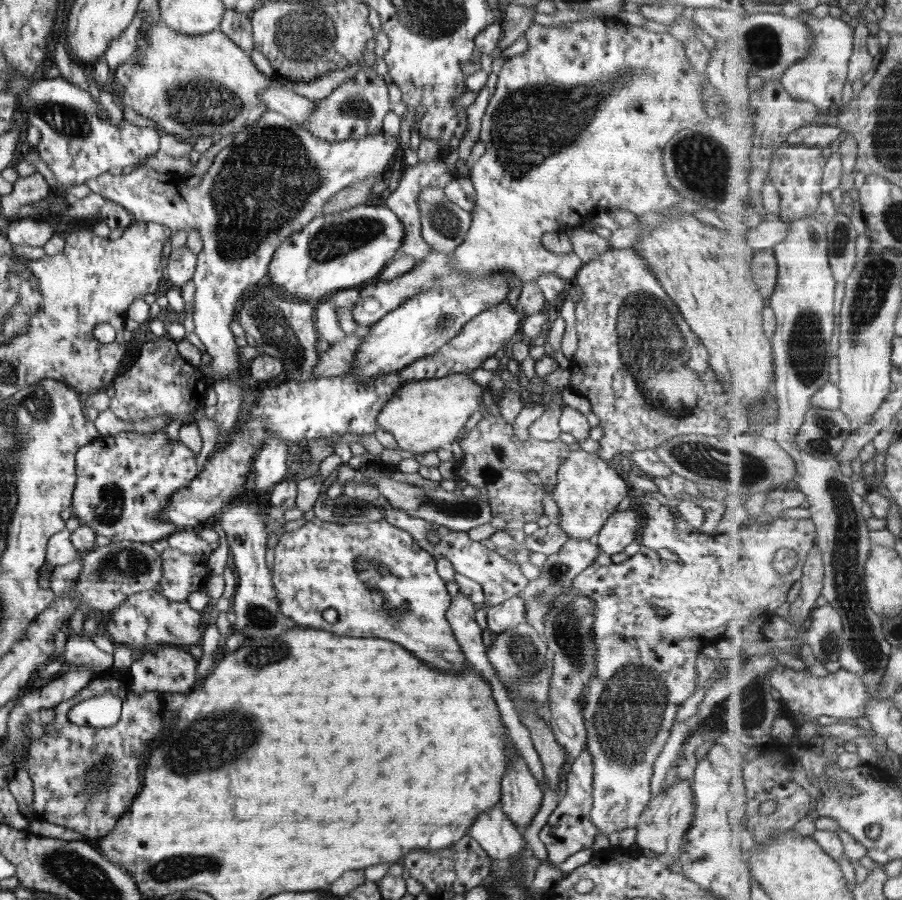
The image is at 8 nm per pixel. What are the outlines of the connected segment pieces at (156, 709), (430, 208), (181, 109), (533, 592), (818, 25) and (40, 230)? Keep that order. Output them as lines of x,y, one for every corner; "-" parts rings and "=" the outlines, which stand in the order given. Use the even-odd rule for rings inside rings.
110,667
108,670
99,671
98,674
72,698
57,704
54,708
54,722
44,725
42,737
30,737
26,750
26,765
30,779
33,782
33,811
37,820
46,821
56,826
69,828
83,834
89,840
102,838
112,832
118,818
128,810
132,800
136,798
142,776
140,766
144,764
146,754
150,752
150,746
155,744
167,729
163,721
164,700
162,693
145,692
137,693
132,688
132,675
127,670
118,670
-
100,695
116,695
122,699
121,717
116,724
108,729
96,729
88,726
78,726
70,722
68,711
83,700
-
96,774
104,776
104,784
98,784
=
430,186
424,188
417,198
420,209
421,235
422,238
438,253
452,253
462,244
466,233
471,225
471,212
456,206
444,194
443,187
=
159,21
150,28
147,28
147,30
140,31
140,33
138,33
137,43
136,53
134,53
125,64
120,64
115,70
115,78
124,86
124,93
120,94
118,101
122,103
122,106
132,108
136,114
140,114
140,116
144,116
157,122
157,126
165,133
173,134
180,139
186,139
192,144
194,144
198,136
202,135
212,136
215,139
226,138
229,134
237,135
247,126
252,126
267,111
268,108
264,104
264,101
259,97
259,94
271,85
271,79
258,71
258,68
251,60
251,56
248,56
240,46
233,40
230,40
220,28
203,35
186,35
172,30
164,21
=
568,539
559,552
547,556
547,561
541,566
541,574
534,580
529,580
528,586
523,590
520,598
524,599
527,608
525,622
532,624
538,632
542,632
544,616
548,614
551,600
560,593
565,593
569,586
574,584
575,578
590,565
595,564
595,559
600,555
600,548
592,542
578,542
578,539
=
805,14
801,18
812,25
817,34
817,41
811,55
790,68
782,81
798,100
810,100
827,110
844,100
846,82
850,78
850,62
856,50
856,30
841,17
828,15
818,18
812,14
=
25,218
12,220
6,231
7,239
12,245
26,245
29,247
44,246
55,234
54,226
46,220

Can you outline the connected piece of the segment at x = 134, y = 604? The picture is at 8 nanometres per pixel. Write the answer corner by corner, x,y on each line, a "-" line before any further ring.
150,590
139,592
129,596
122,604
116,608
111,614
103,617
102,626
99,630
100,636
112,639
117,646
125,644
129,648
143,646
169,646
187,649
191,645
200,645
203,633
206,627
205,613
190,608
187,601
174,602
168,600
159,590

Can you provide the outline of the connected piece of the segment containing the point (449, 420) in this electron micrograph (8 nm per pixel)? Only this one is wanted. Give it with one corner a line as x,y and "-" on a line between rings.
456,373
439,379
409,380
394,393
386,405
380,408
380,414
377,416
378,428
381,427
386,432
392,433
402,450
409,450
417,454
434,453
440,447
450,449
460,429
468,422
468,418
479,410
478,403
483,398
484,392
491,393
491,389
485,390
484,387
476,383
470,373

